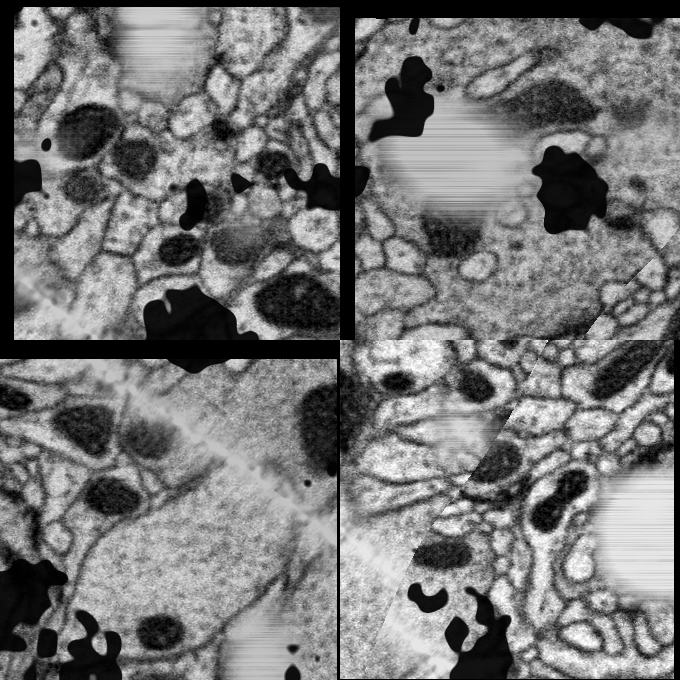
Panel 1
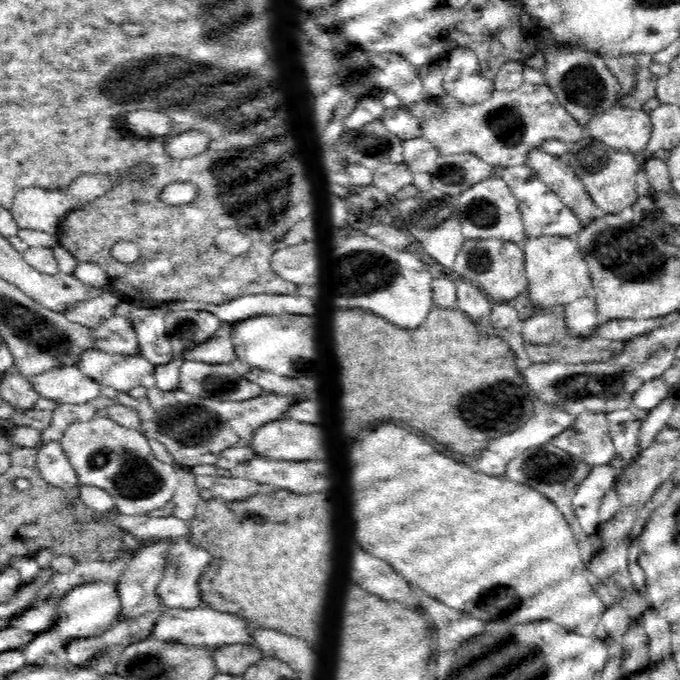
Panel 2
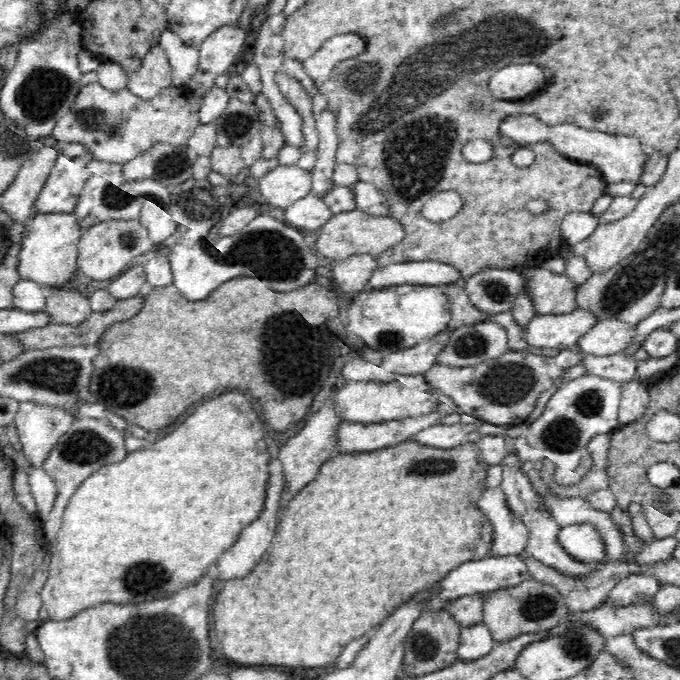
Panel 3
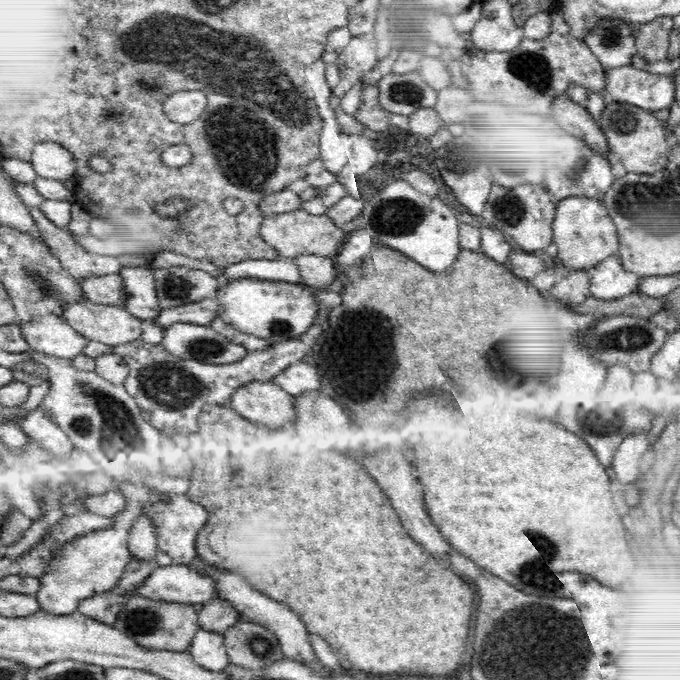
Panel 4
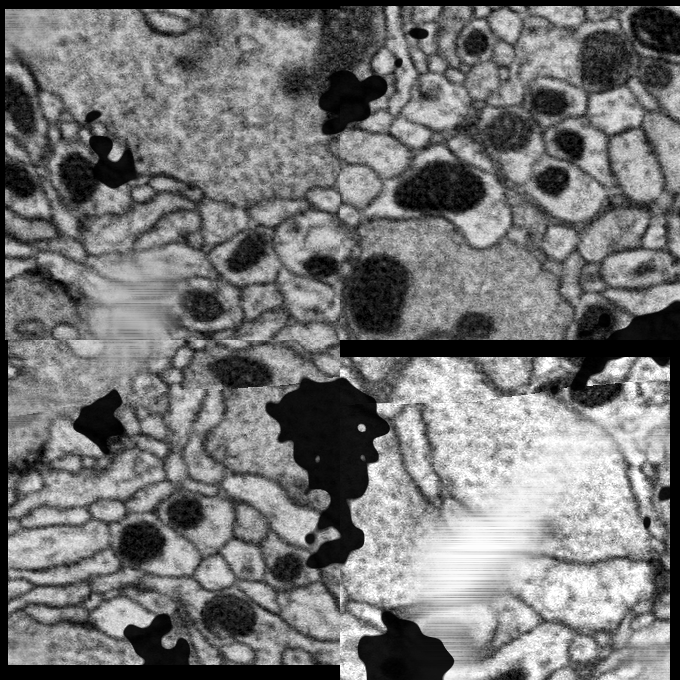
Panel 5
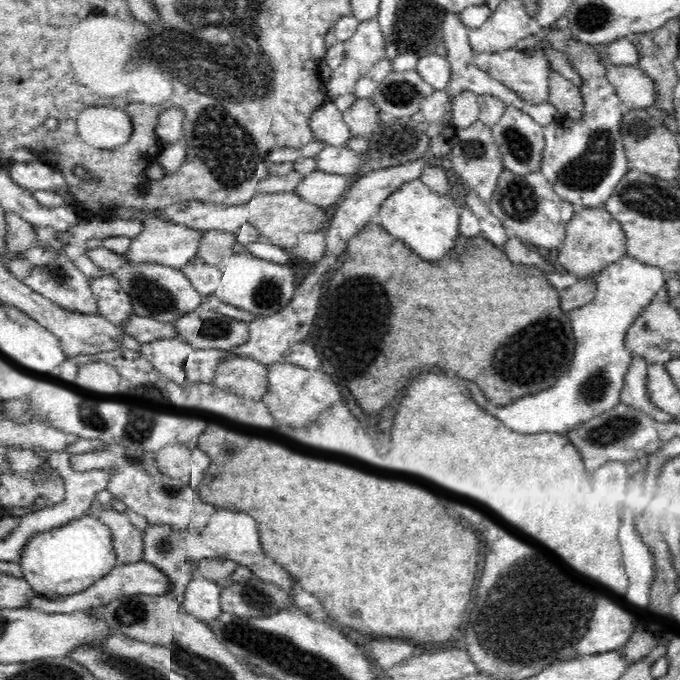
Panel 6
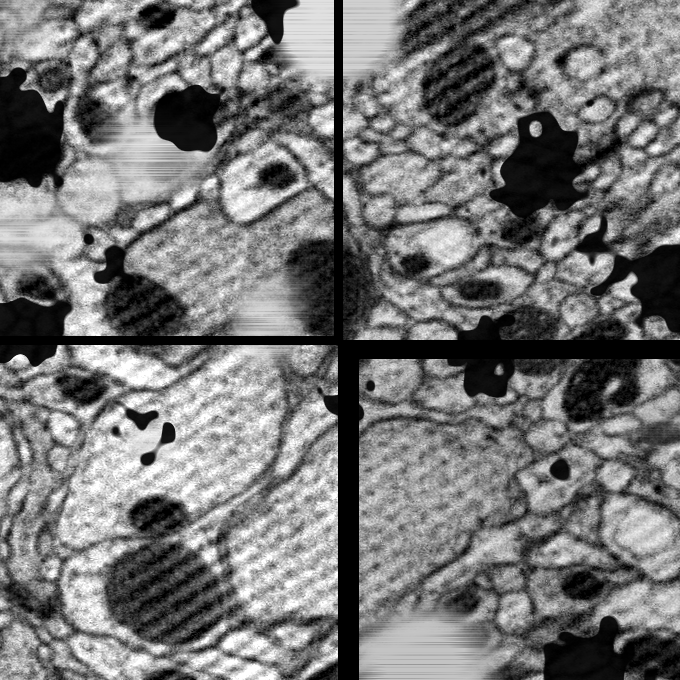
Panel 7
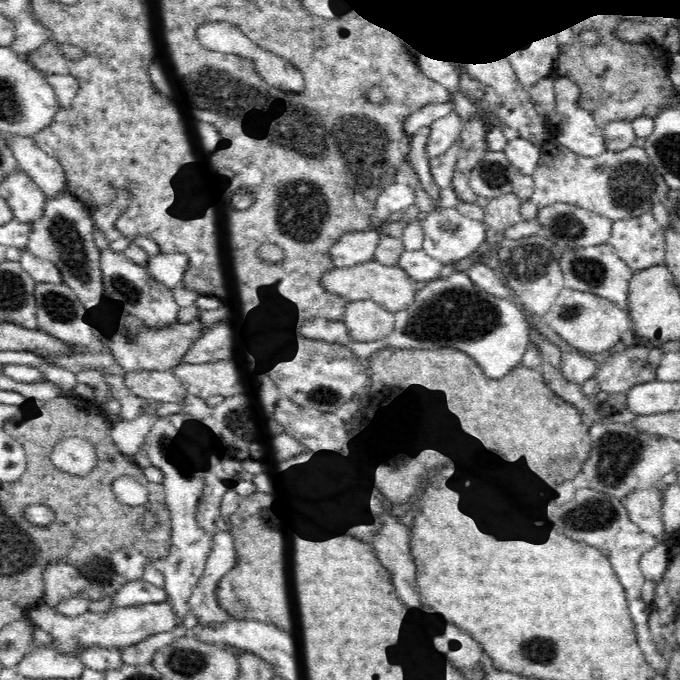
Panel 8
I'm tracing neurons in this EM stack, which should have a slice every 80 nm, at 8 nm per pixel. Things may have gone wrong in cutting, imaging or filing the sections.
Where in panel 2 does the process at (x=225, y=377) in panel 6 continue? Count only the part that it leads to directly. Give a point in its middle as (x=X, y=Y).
(x=290, y=440)

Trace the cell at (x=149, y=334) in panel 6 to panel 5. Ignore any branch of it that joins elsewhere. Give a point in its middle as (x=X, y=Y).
(x=271, y=213)

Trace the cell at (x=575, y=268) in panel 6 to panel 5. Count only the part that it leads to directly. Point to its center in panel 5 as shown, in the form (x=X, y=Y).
(x=640, y=176)

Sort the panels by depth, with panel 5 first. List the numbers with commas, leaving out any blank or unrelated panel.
5, 8, 1, 3, 2, 4, 7, 6

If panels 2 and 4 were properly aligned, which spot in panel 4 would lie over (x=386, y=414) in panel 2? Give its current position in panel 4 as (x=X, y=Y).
(x=433, y=388)

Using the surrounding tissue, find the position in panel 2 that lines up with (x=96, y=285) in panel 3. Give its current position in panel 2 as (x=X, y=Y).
(x=512, y=306)

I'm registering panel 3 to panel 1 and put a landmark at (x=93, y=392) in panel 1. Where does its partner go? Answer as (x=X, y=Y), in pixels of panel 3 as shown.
(x=66, y=345)

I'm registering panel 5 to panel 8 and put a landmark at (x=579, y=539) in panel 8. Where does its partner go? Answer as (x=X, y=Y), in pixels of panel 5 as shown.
(x=588, y=412)

